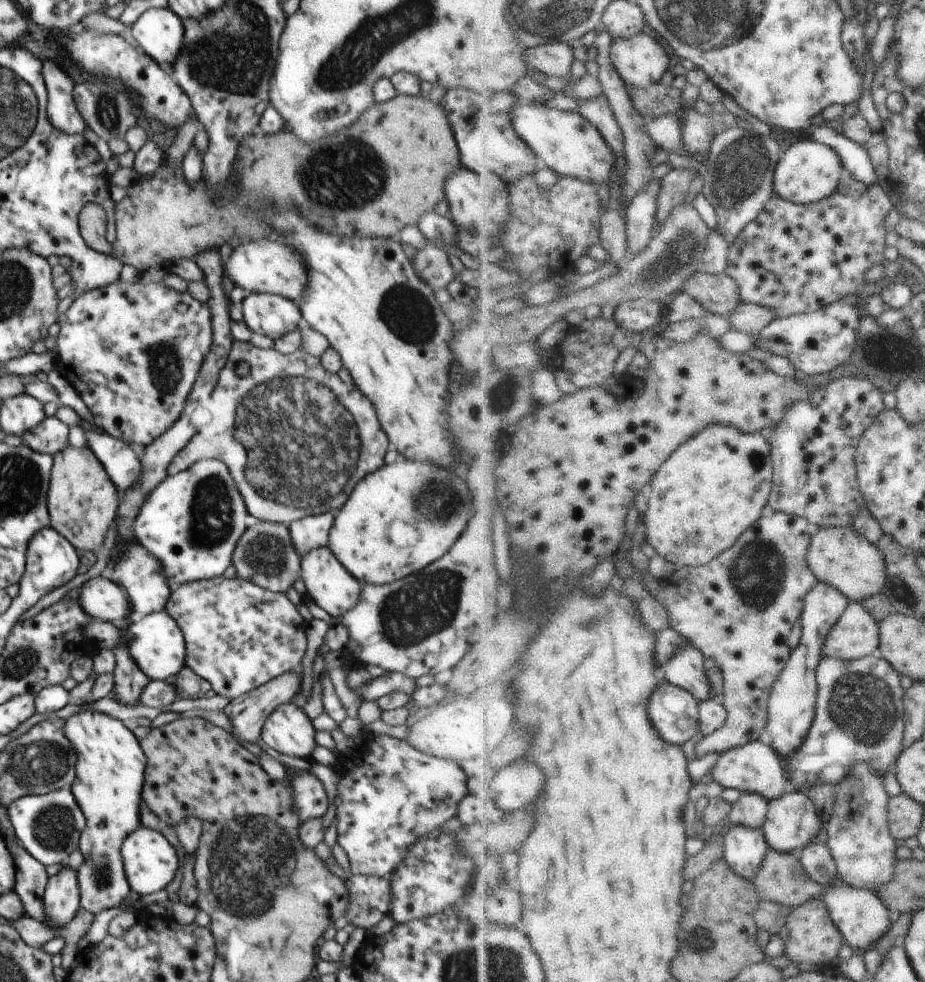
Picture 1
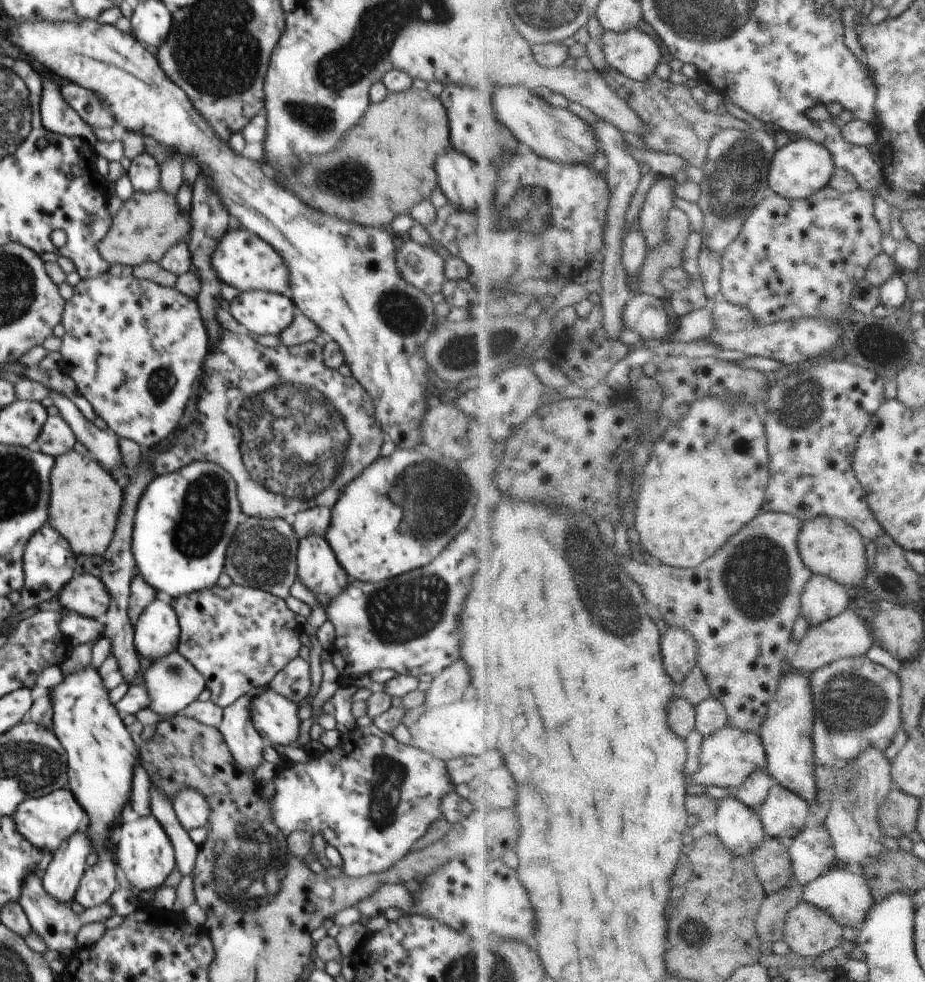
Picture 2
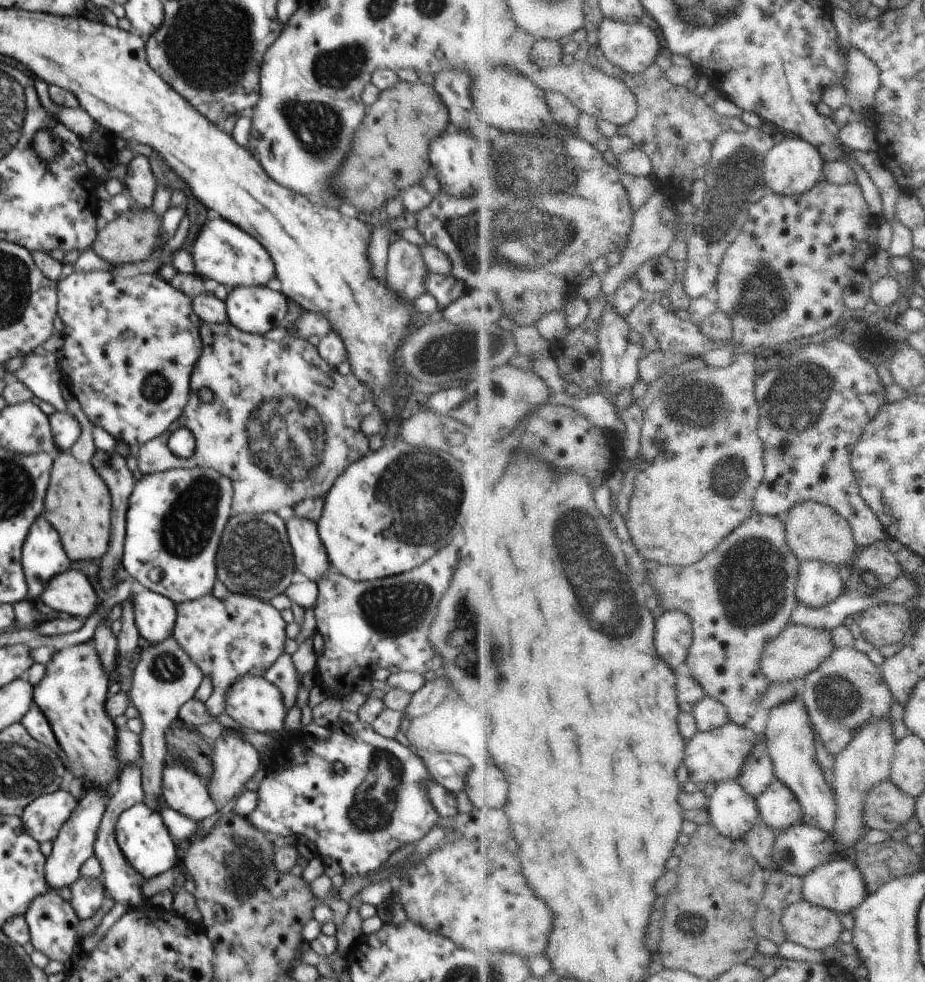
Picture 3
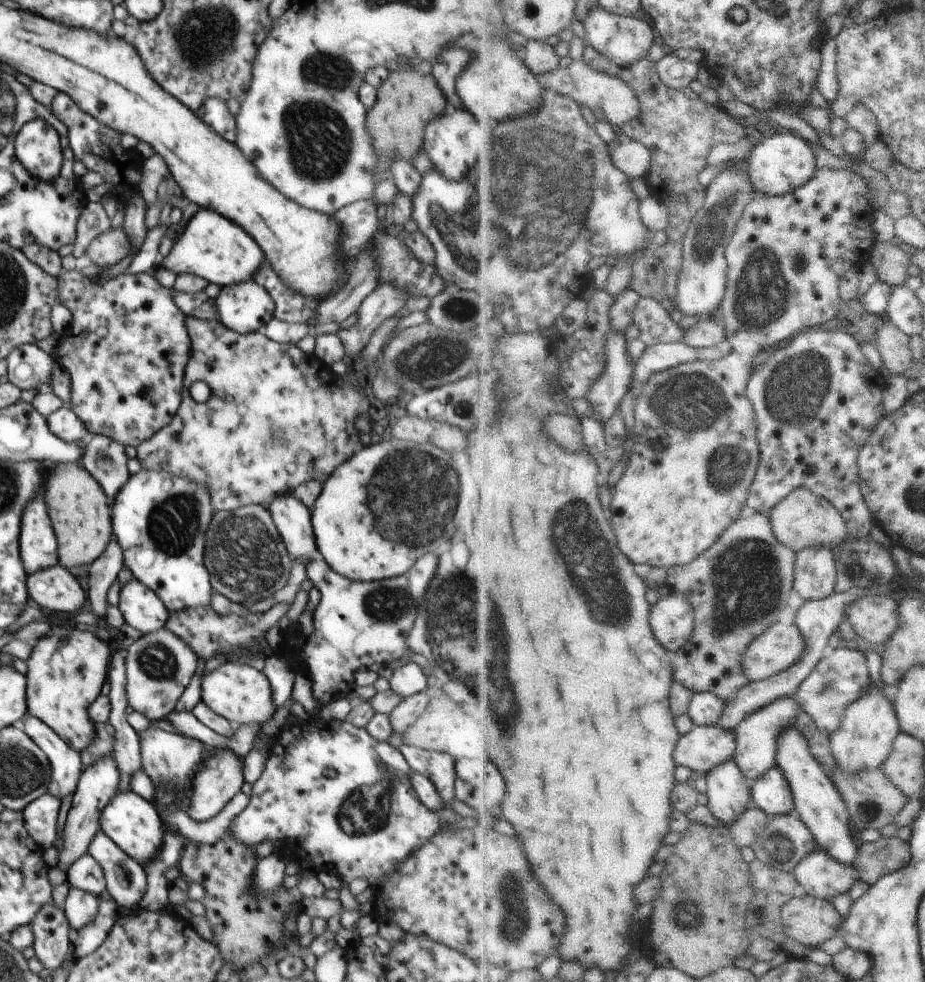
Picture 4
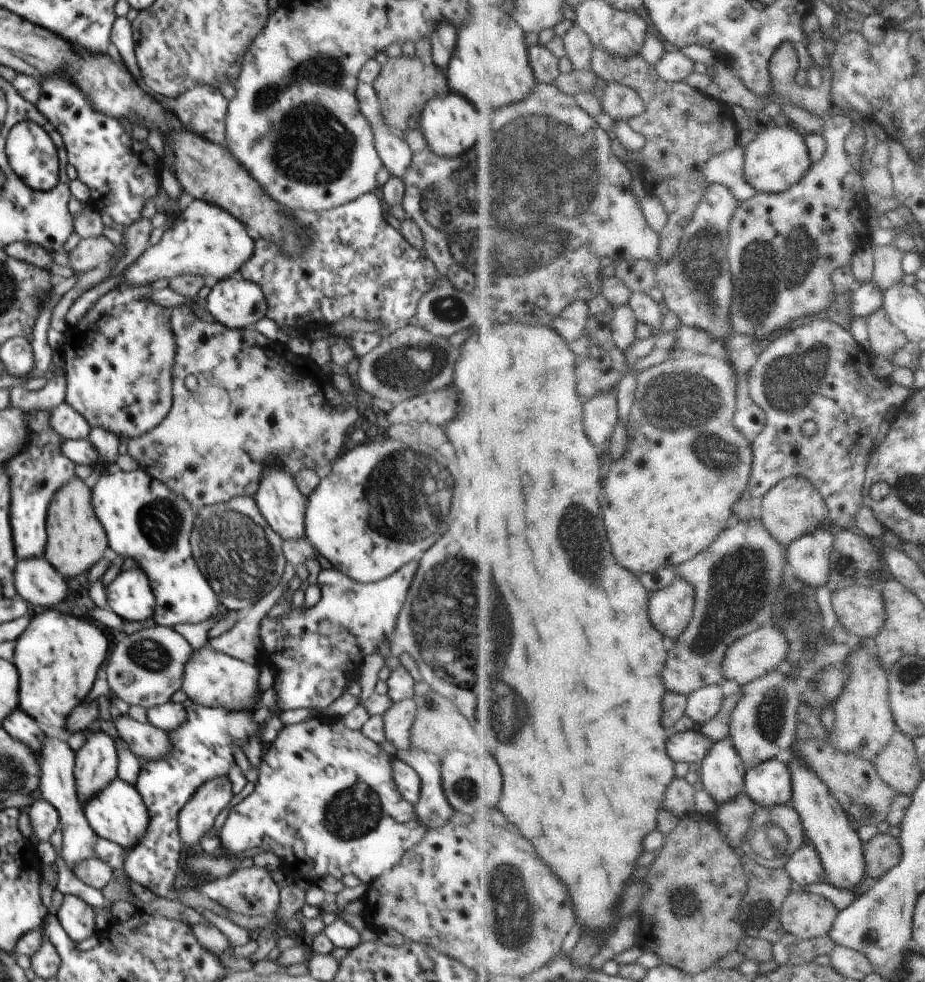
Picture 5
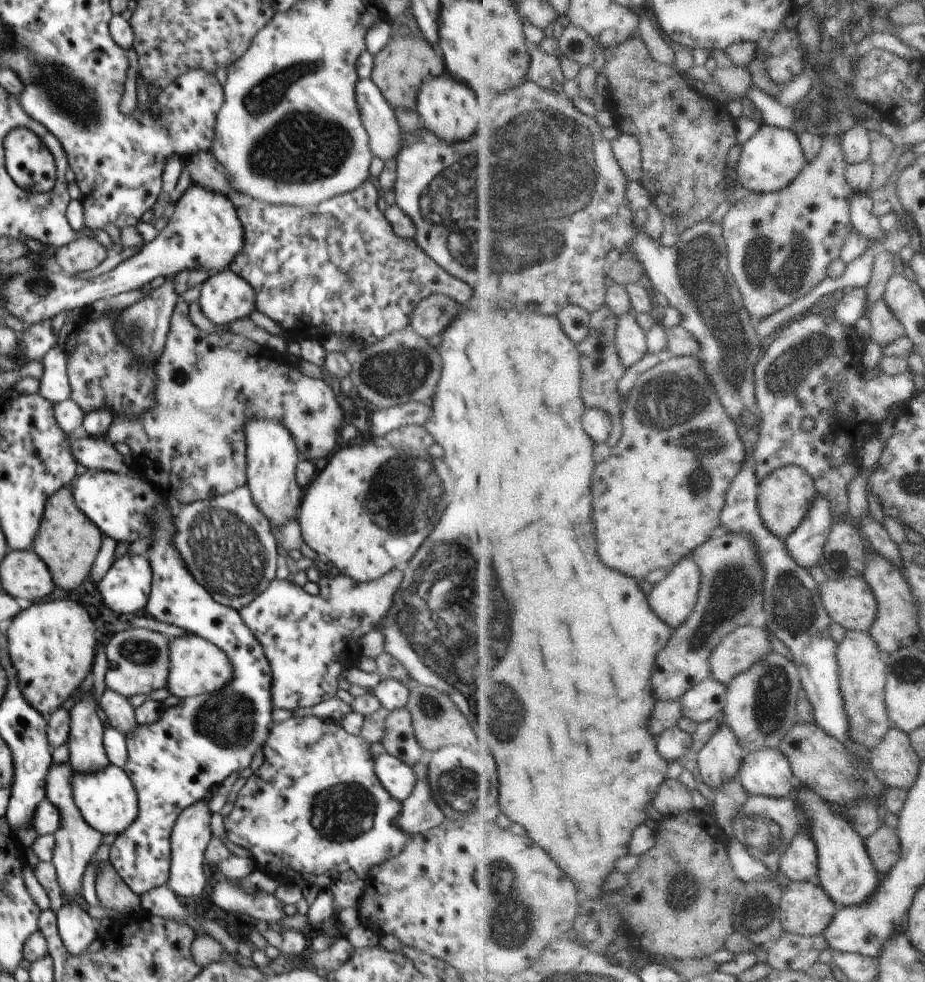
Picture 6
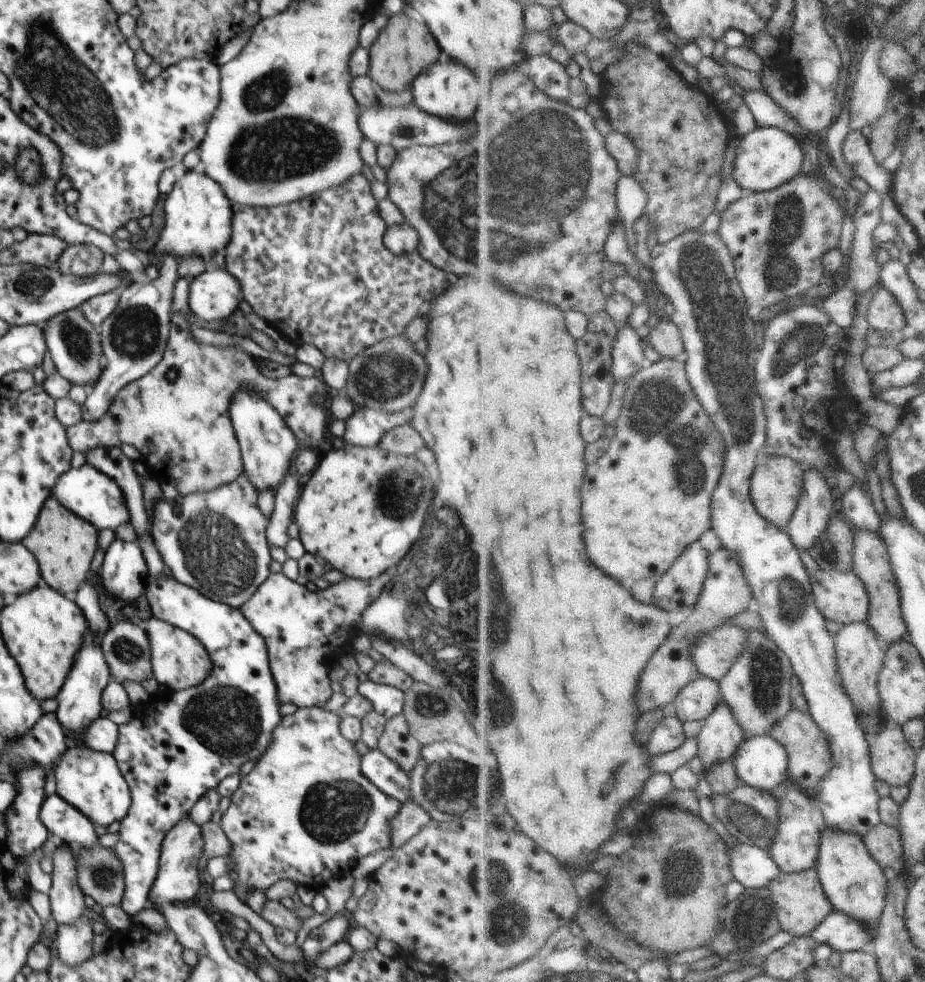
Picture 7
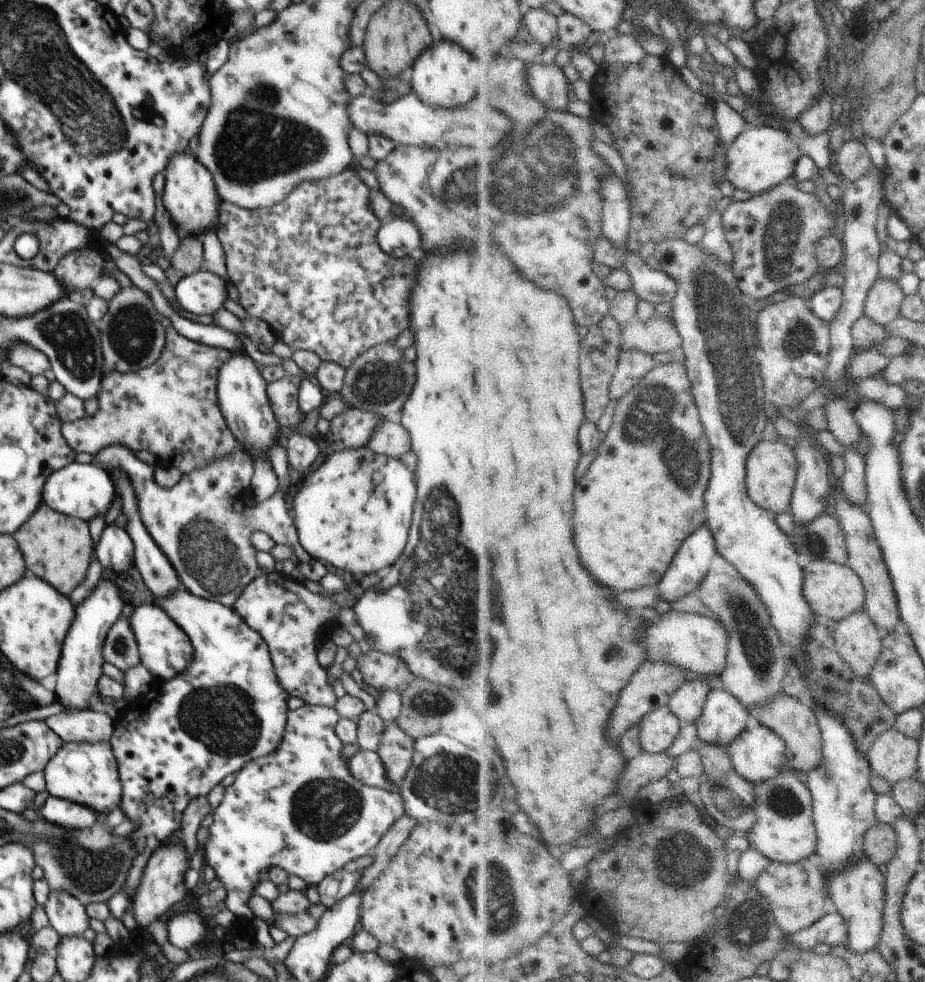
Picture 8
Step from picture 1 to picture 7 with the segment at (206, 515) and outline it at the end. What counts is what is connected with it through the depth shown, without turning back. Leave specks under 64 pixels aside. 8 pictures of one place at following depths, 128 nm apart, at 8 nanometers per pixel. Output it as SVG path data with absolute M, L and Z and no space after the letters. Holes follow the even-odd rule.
M88 464L76 469L72 467L60 476L53 486L52 497L56 497L64 508L93 524L98 531L104 530L104 528L115 531L119 526L127 525L131 521L125 496L118 483ZM170 572L158 576L150 582L145 588L146 598L148 599L150 612L158 620L167 622L172 626L186 630L193 634L209 652L211 661L213 662L213 669L210 676L199 685L186 690L174 691L172 697L169 699L162 699L159 696L152 697L147 704L140 704L132 707L133 717L127 723L119 726L118 744L112 756L116 759L118 768L121 770L122 776L126 779L131 792L131 807L128 814L120 822L120 830L118 832L118 842L113 846L112 850L118 855L122 863L122 874L124 875L125 893L121 902L121 907L128 914L131 919L138 914L142 909L147 907L149 892L152 885L158 876L161 846L166 836L166 833L174 828L174 825L181 820L182 817L189 814L190 809L200 800L206 792L216 788L221 780L226 776L240 772L240 767L248 760L257 761L268 748L272 742L273 732L276 730L278 724L283 716L280 716L281 702L278 698L277 684L274 682L269 667L269 656L267 653L267 646L264 639L254 630L254 627L248 622L248 619L240 612L240 609L231 607L230 605L216 602L206 598L205 595L200 594L198 589L178 582Z

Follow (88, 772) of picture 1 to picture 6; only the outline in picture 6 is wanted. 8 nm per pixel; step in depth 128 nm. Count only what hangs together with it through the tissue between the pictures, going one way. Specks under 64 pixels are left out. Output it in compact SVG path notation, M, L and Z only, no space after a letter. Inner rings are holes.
M65 594L35 601L32 606L20 610L3 629L8 637L18 688L22 688L26 702L44 718L59 710L90 678L99 632L85 608L69 600ZM63 904L56 914L56 924L62 946L68 954L86 952L98 937L96 920L88 915L86 906Z

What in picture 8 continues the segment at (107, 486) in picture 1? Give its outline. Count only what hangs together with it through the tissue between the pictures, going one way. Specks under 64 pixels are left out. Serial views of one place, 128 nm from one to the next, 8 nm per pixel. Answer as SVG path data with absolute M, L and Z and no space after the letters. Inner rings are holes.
M42 502L26 524L12 536L22 551L29 574L49 582L60 594L67 597L83 582L94 550L88 522L55 511Z

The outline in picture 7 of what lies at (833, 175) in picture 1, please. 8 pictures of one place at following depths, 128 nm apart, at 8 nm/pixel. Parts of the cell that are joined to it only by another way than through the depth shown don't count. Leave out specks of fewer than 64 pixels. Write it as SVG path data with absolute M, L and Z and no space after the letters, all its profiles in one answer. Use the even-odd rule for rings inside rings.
M758 127L745 136L739 148L734 176L739 183L754 193L773 191L792 182L803 172L804 150L796 136L782 127Z

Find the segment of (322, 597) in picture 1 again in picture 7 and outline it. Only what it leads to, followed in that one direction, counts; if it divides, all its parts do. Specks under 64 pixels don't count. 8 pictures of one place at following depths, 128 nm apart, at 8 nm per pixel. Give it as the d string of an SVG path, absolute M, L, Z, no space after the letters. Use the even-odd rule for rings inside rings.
M249 389L237 391L229 406L231 421L239 442L243 473L258 491L274 491L289 474L296 453L300 450L295 434L275 408Z

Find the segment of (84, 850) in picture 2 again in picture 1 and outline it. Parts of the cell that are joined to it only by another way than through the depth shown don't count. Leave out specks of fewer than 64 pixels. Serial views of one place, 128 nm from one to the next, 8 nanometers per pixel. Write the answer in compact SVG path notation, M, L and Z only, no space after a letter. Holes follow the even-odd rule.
M64 864L59 874L48 879L43 896L44 923L58 929L68 924L80 907L77 871Z

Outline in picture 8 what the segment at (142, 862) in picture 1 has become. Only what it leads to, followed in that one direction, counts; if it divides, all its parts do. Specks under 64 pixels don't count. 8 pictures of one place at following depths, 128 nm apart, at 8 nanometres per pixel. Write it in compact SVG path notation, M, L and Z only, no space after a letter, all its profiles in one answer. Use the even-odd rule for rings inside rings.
M64 743L45 766L46 789L53 797L66 799L96 812L110 814L120 806L122 785L111 743Z

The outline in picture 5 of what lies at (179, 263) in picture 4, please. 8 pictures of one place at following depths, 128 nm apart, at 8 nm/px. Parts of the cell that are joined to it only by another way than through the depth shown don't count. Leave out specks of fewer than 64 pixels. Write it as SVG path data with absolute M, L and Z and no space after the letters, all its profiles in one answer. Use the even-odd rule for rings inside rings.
M194 199L183 211L178 212L164 231L164 236L158 244L148 247L126 270L123 280L116 286L144 286L151 285L159 278L173 279L180 275L198 275L201 277L212 276L221 281L230 276L238 275L245 262L254 254L255 242L248 236L244 225L227 210L212 203Z

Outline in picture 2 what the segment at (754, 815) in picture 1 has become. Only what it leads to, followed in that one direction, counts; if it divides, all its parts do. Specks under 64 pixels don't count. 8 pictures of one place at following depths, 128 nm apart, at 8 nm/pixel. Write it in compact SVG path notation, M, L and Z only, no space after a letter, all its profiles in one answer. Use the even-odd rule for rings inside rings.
M759 770L736 791L736 797L745 802L750 808L761 812L771 790L777 783L776 779L768 773L768 770Z

